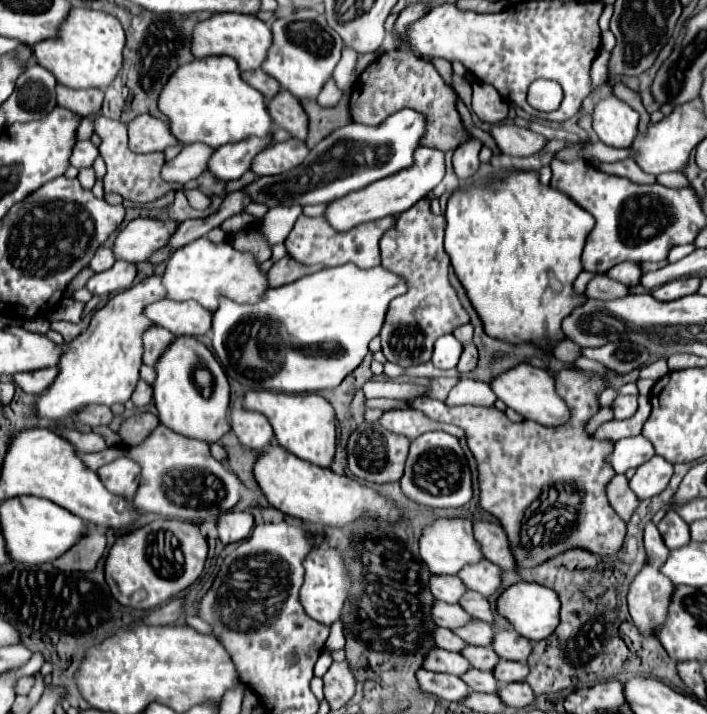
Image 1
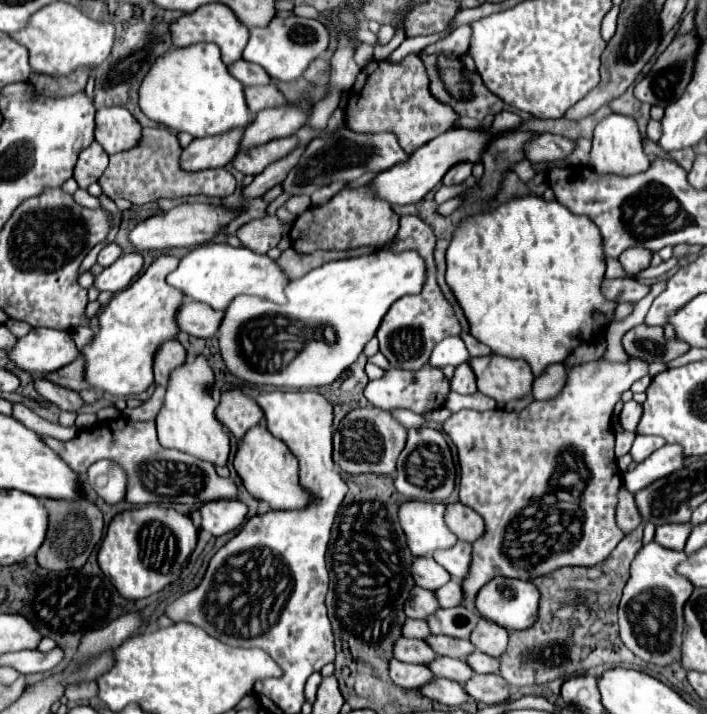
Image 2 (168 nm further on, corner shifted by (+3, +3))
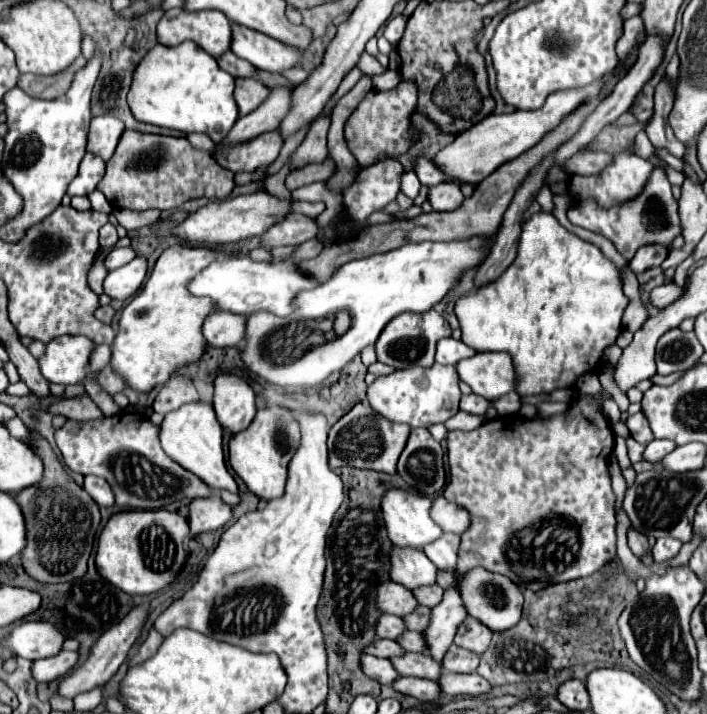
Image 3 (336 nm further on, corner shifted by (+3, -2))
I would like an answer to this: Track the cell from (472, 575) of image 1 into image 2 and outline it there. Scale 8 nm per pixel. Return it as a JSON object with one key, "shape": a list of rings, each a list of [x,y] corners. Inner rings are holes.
{"shape":[[[457,540],[455,548],[439,550],[433,558],[451,574],[451,578],[463,580],[471,564],[471,544],[467,544],[465,540]]]}

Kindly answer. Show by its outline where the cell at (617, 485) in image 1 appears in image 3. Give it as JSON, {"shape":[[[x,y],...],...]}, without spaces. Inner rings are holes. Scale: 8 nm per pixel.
{"shape":[[[631,527],[629,533],[627,533],[627,537],[629,537],[629,547],[631,547],[631,551],[633,551],[637,557],[641,557],[641,555],[645,555],[645,553],[649,551],[649,543],[647,543],[647,537],[645,537],[643,533],[639,533],[639,531],[635,531],[635,529]]]}

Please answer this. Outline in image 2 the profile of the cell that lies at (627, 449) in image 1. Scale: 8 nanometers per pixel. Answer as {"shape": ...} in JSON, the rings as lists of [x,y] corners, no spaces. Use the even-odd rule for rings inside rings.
{"shape":[[[637,436],[631,448],[631,456],[635,462],[643,462],[647,456],[651,456],[661,446],[665,446],[665,440],[661,436]]]}

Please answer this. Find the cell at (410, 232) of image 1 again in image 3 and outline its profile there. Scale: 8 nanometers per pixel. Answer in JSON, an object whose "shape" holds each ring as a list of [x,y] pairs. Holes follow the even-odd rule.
{"shape":[[[429,309],[425,313],[401,313],[391,319],[379,335],[379,341],[375,343],[377,359],[385,365],[391,365],[393,369],[407,369],[415,365],[431,367],[435,357],[435,343],[443,337],[451,337],[451,327],[435,309]]]}

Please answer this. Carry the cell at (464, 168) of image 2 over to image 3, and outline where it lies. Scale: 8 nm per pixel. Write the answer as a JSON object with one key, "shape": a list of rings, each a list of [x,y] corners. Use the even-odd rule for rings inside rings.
{"shape":[[[439,183],[429,193],[429,201],[435,211],[453,211],[463,203],[463,199],[461,187],[455,183]]]}

